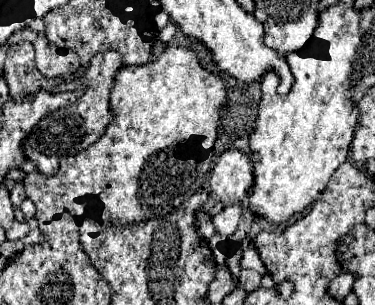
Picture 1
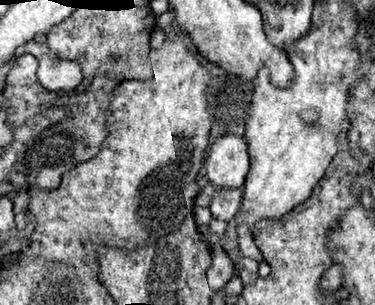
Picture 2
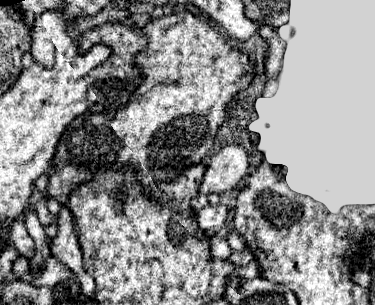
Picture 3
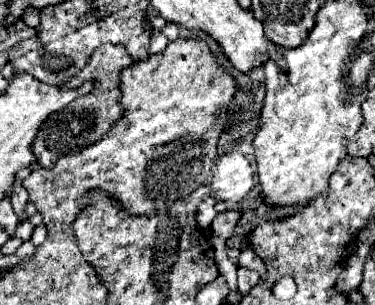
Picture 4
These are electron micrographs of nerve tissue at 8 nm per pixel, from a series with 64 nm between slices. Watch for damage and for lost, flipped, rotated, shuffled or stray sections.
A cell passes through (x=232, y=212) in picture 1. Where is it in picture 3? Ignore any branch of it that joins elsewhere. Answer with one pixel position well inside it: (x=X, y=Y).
(x=211, y=218)

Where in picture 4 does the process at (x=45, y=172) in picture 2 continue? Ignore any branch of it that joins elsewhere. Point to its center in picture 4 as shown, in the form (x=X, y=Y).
(x=69, y=131)

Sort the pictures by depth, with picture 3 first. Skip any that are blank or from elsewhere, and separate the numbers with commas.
3, 4, 1, 2

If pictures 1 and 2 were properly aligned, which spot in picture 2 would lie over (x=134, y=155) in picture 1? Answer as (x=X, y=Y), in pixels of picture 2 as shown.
(x=136, y=168)

